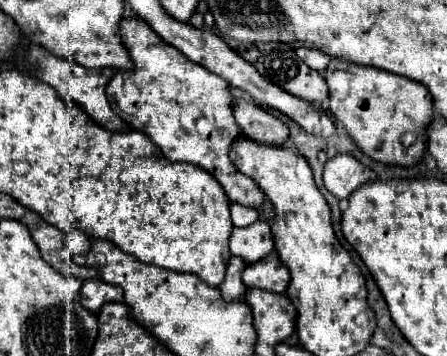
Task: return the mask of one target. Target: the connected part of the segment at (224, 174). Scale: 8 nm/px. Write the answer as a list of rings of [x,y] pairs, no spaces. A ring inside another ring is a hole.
[[[134,18],[120,22],[122,42],[128,48],[134,70],[116,72],[110,88],[110,106],[126,124],[138,132],[146,132],[162,148],[164,156],[174,162],[188,162],[214,174],[230,202],[254,208],[264,222],[272,222],[274,206],[262,194],[258,184],[236,170],[230,160],[232,142],[240,136],[240,128],[234,120],[232,88],[220,76],[214,76],[206,68],[190,62],[182,52],[166,44],[148,24],[138,24]]]

